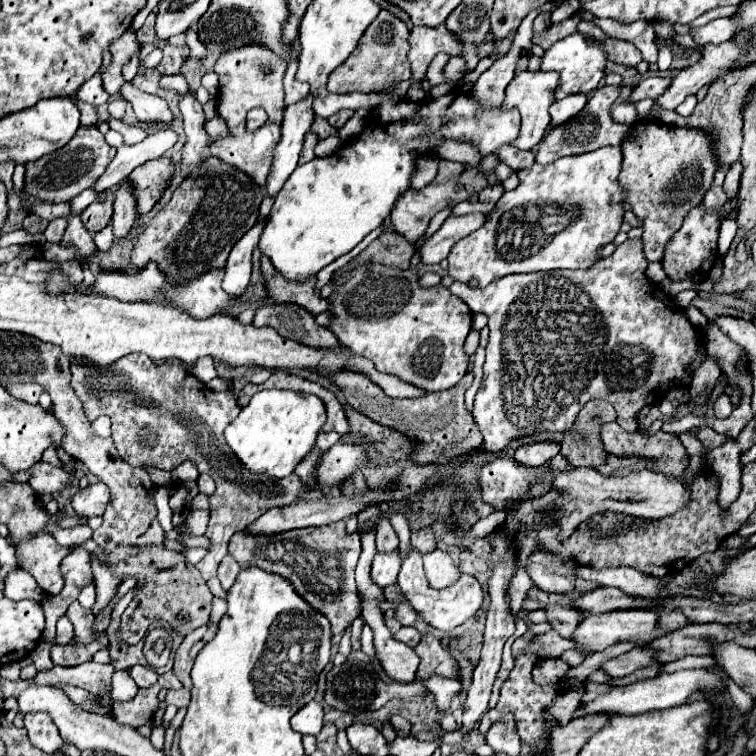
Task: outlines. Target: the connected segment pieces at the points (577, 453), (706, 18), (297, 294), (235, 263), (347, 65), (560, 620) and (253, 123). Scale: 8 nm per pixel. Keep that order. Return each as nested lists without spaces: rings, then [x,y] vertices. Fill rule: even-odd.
[[[604,400],[588,402],[574,420],[572,430],[564,432],[564,442],[560,454],[570,464],[596,464],[602,466],[608,458],[604,444],[600,440],[600,422],[590,420],[592,416],[602,416],[602,423],[615,422],[618,418],[614,406]]]
[[[726,6],[726,8],[714,8],[714,10],[710,10],[710,12],[706,12],[706,14],[702,14],[698,20],[694,20],[694,28],[698,28],[698,26],[704,26],[704,24],[708,24],[708,22],[712,22],[712,20],[716,20],[716,18],[724,18],[724,16],[730,16],[730,14],[734,14],[734,12],[738,12],[738,6]]]
[[[262,256],[262,276],[266,280],[266,288],[272,300],[302,304],[306,310],[314,314],[328,312],[332,308],[332,304],[320,296],[320,290],[316,290],[316,276],[310,276],[304,282],[288,280],[282,272],[274,268],[268,256]]]
[[[260,218],[232,248],[224,268],[226,276],[222,282],[222,288],[228,294],[240,294],[248,286],[252,274],[252,252],[258,246],[264,228],[266,228],[266,218]]]
[[[388,10],[378,14],[378,20],[370,24],[358,42],[356,50],[330,74],[328,92],[346,94],[346,92],[378,92],[388,88],[394,82],[402,82],[410,78],[410,64],[406,60],[408,52],[408,28],[406,24]]]
[[[562,604],[546,606],[546,614],[548,614],[548,622],[552,624],[552,628],[564,638],[572,638],[574,630],[584,620],[582,610],[572,608],[572,606],[562,606]]]
[[[254,108],[247,114],[246,129],[248,132],[253,132],[264,124],[267,120],[267,114],[262,108]]]

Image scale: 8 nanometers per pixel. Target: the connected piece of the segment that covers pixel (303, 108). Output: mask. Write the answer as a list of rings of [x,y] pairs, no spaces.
[[[310,92],[306,98],[298,100],[296,104],[290,104],[284,112],[282,122],[282,140],[278,144],[278,152],[274,156],[274,168],[270,170],[266,190],[268,194],[276,196],[282,188],[282,184],[288,180],[288,176],[294,172],[298,164],[298,156],[304,144],[306,134],[310,132],[314,124],[314,94]]]

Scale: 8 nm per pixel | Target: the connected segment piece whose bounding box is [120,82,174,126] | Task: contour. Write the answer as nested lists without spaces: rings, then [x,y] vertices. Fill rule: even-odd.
[[[126,82],[122,88],[120,88],[120,94],[132,102],[132,108],[134,108],[134,114],[140,122],[154,122],[154,124],[170,124],[172,122],[172,112],[170,112],[170,106],[164,98],[160,96],[154,96],[154,94],[146,94],[138,88],[134,88],[130,82]]]

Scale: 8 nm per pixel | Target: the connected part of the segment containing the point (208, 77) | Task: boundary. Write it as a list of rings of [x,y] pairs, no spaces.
[[[208,72],[208,74],[204,74],[204,78],[202,78],[202,86],[208,90],[210,94],[210,102],[214,102],[218,94],[218,75],[216,72]]]

